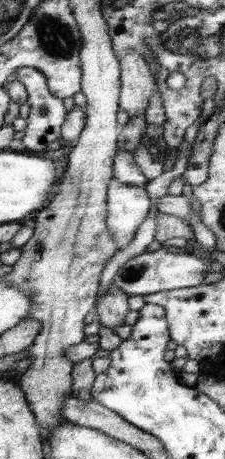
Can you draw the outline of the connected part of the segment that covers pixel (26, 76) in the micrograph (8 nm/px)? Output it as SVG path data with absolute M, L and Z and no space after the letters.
M31 66L19 68L17 80L27 89L27 104L31 108L22 142L29 153L41 154L51 142L61 140L62 126L66 123L67 108L49 89L47 77Z

